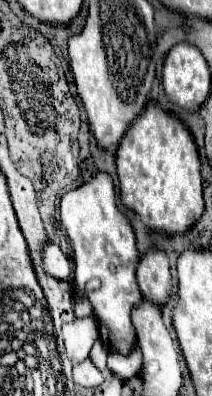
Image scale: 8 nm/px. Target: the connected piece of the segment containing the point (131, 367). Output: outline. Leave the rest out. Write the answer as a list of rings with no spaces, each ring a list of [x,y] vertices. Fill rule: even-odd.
[[[133,348],[127,356],[123,354],[109,354],[107,368],[121,380],[129,380],[137,376],[137,370],[141,368],[141,354],[137,354],[137,348]]]

